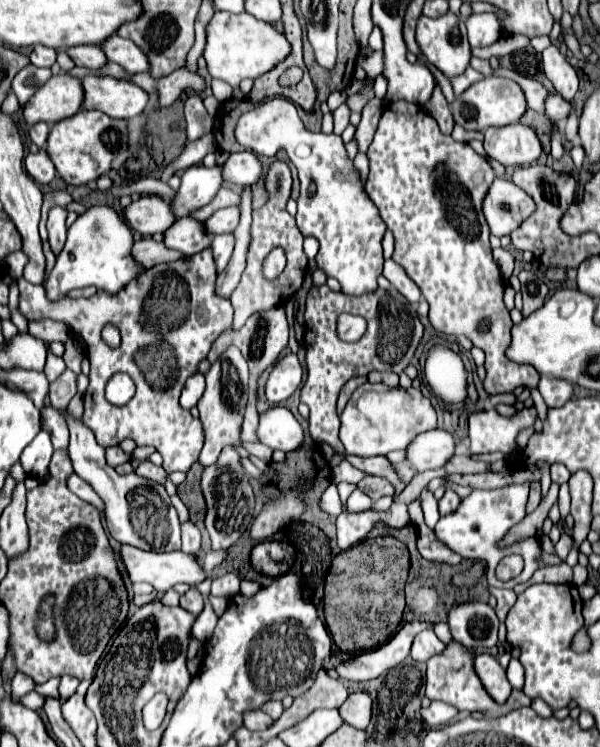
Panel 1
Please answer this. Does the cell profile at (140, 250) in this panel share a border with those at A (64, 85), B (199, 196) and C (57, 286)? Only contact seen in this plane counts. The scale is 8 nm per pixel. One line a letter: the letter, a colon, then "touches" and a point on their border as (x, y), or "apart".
A: apart
B: apart
C: touches (134, 256)

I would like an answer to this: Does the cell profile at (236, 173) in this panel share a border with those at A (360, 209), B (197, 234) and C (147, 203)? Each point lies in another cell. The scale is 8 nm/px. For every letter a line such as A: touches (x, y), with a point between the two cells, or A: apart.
A: touches (251, 151)
B: apart
C: apart

